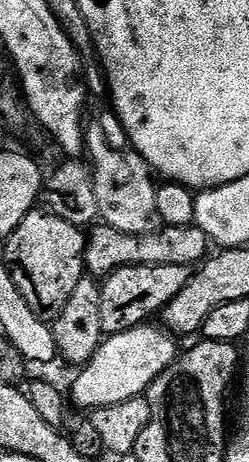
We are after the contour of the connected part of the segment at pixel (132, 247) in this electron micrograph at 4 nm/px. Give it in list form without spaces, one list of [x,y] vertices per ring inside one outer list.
[[[195,224],[174,228],[164,226],[141,236],[122,234],[122,230],[114,230],[107,226],[96,226],[86,236],[84,267],[87,275],[93,278],[109,276],[114,270],[126,266],[186,266],[192,268],[199,265],[209,255],[209,252],[208,235]]]

